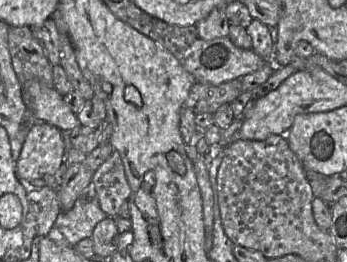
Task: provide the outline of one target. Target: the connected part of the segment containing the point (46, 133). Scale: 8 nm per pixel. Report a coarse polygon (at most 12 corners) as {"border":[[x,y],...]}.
{"border":[[38,121],[16,161],[20,181],[42,179],[65,159],[64,133]]}

